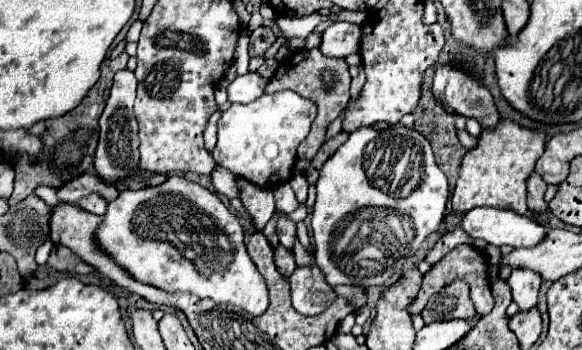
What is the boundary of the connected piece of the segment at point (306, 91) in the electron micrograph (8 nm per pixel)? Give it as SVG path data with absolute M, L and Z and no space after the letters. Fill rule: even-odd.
M317 46L313 50L307 50L307 52L297 50L293 54L289 54L285 64L281 64L277 68L277 72L273 74L273 78L271 78L269 86L267 86L267 94L275 94L275 92L281 92L281 90L293 90L293 92L301 94L303 98L317 102L317 116L313 120L311 132L305 138L305 142L301 142L301 146L297 150L299 158L313 158L317 154L317 150L325 142L327 126L349 104L349 84L351 84L351 74L349 74L349 64L345 62L345 58L325 56L321 52L321 46Z

